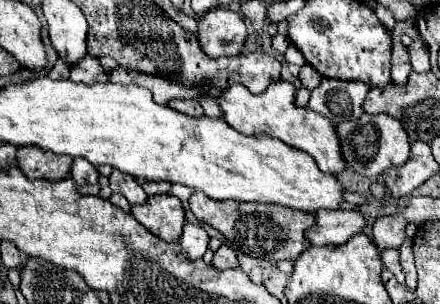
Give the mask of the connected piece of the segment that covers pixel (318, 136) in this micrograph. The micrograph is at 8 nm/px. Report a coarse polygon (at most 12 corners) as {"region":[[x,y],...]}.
{"region":[[230,86],[218,104],[246,136],[278,138],[326,174],[348,168],[336,126],[296,86]]}

